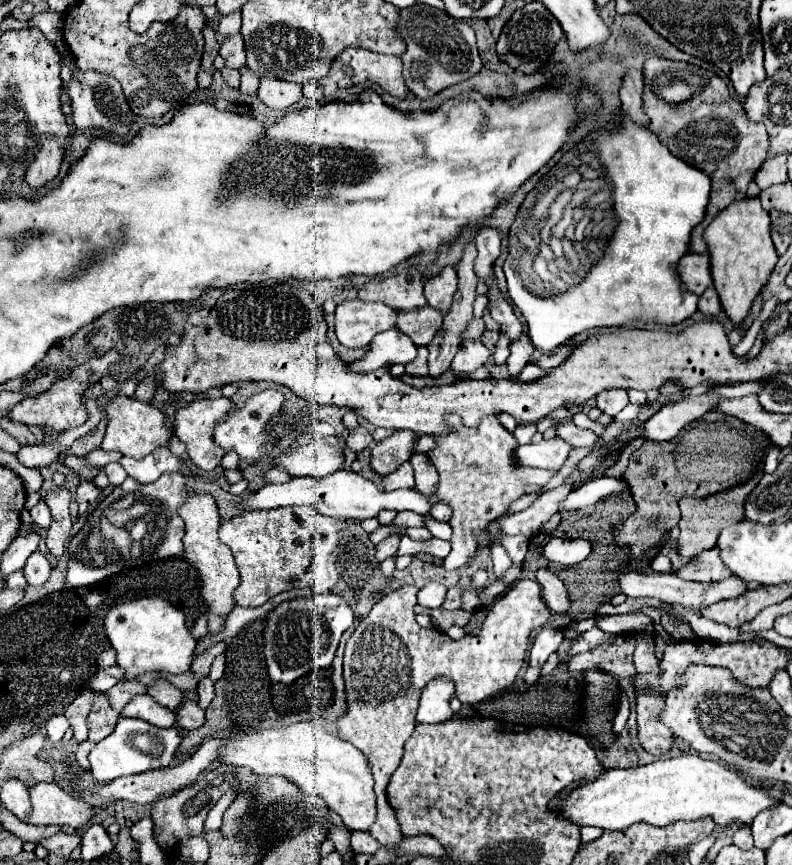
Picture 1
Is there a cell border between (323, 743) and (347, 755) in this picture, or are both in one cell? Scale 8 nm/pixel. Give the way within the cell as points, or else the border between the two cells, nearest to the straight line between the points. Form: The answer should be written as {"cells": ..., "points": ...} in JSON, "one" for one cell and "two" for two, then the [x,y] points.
{"cells":"one","points":[[334,751]]}

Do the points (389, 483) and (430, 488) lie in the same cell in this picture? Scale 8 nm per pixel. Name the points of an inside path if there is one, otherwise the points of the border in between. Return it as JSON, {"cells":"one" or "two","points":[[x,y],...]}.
{"cells":"two","points":[[410,461],[410,464],[414,469],[414,489]]}

